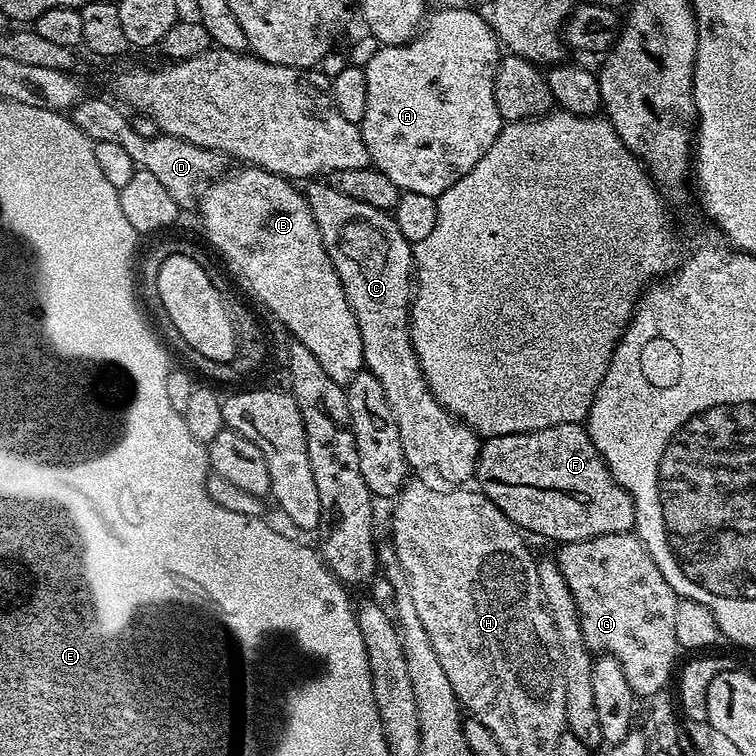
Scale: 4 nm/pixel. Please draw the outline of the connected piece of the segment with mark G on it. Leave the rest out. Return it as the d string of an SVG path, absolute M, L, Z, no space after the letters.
M632 532L602 534L588 541L561 544L558 551L560 553L555 553L554 559L562 570L562 578L566 578L566 586L570 586L570 594L574 594L576 609L580 611L582 638L589 652L609 652L613 656L611 659L622 666L622 679L630 682L630 690L637 697L651 698L665 691L669 687L668 679L671 676L673 679L677 667L674 610L678 597L670 582L662 578L662 570L654 566L654 558L650 558L639 536Z

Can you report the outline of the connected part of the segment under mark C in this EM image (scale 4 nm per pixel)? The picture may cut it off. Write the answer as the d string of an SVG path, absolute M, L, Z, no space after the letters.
M309 183L306 197L308 207L312 209L314 222L320 231L326 254L342 282L354 318L358 322L358 330L362 334L364 368L372 372L374 378L378 378L378 382L382 382L386 402L390 402L390 410L398 426L398 438L402 438L402 450L406 462L413 469L433 468L442 479L449 480L449 485L452 486L460 486L468 482L464 480L471 481L476 474L476 460L480 457L481 437L470 425L463 424L461 420L449 414L434 398L434 394L428 389L428 384L424 380L420 360L414 354L412 339L408 333L414 295L413 245L409 244L406 238L402 238L402 230L398 230L398 222L389 213L378 210L374 206L366 206L366 202L346 198L346 194L332 187L331 183Z

